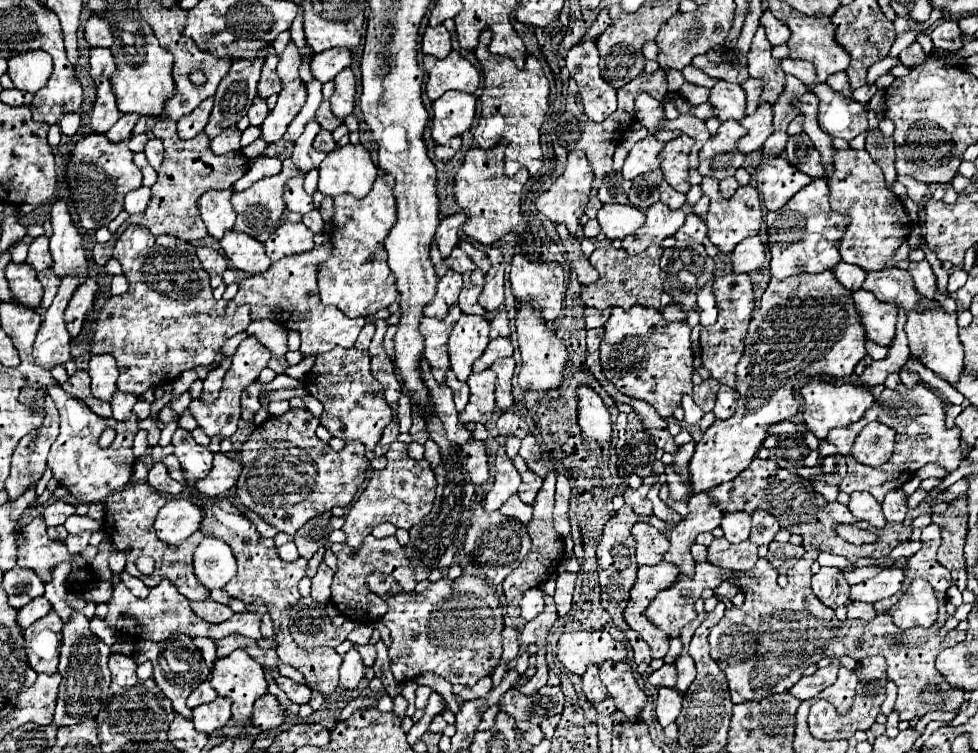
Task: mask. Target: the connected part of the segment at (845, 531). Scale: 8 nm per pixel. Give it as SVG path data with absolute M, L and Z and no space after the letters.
M839 525L837 533L839 533L841 537L845 537L847 541L851 541L851 543L869 543L869 541L877 541L877 535L875 535L875 533L863 531L863 529L859 529L857 525Z

